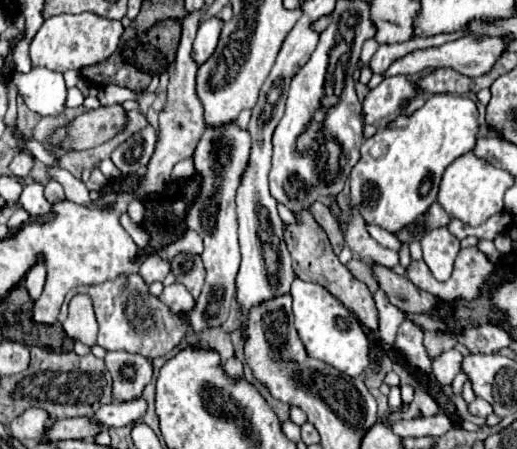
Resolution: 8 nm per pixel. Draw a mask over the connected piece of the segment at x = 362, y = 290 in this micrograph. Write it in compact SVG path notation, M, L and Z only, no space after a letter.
M303 210L301 214L297 214L297 218L301 218L301 224L293 224L293 226L285 228L285 242L287 242L287 248L289 248L291 258L293 258L295 274L303 280L311 280L311 282L327 288L335 298L339 298L359 318L359 322L363 322L371 330L377 330L377 308L375 308L375 302L373 302L369 288L363 282L359 282L347 270L347 266L343 266L339 262L339 258L335 256L335 252L329 244L327 234L315 222L315 218L311 216L309 210Z

